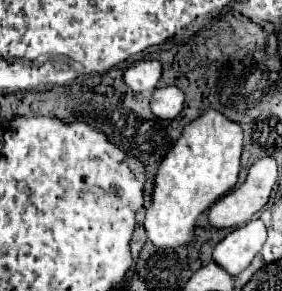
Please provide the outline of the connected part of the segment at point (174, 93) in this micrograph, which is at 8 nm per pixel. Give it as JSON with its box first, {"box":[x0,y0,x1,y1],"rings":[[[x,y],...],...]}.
{"box":[150,87,184,119],"rings":[[[178,87],[156,89],[150,99],[150,109],[158,119],[174,119],[184,105],[184,95]]]}

